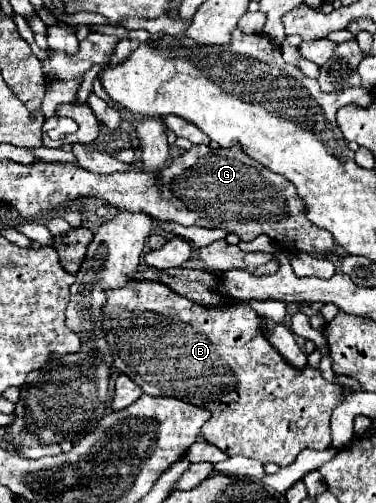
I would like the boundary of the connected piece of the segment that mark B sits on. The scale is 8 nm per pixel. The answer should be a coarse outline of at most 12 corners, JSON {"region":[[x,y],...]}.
{"region":[[107,291],[115,369],[207,409],[223,453],[331,445],[339,385],[295,371],[249,303]]}

